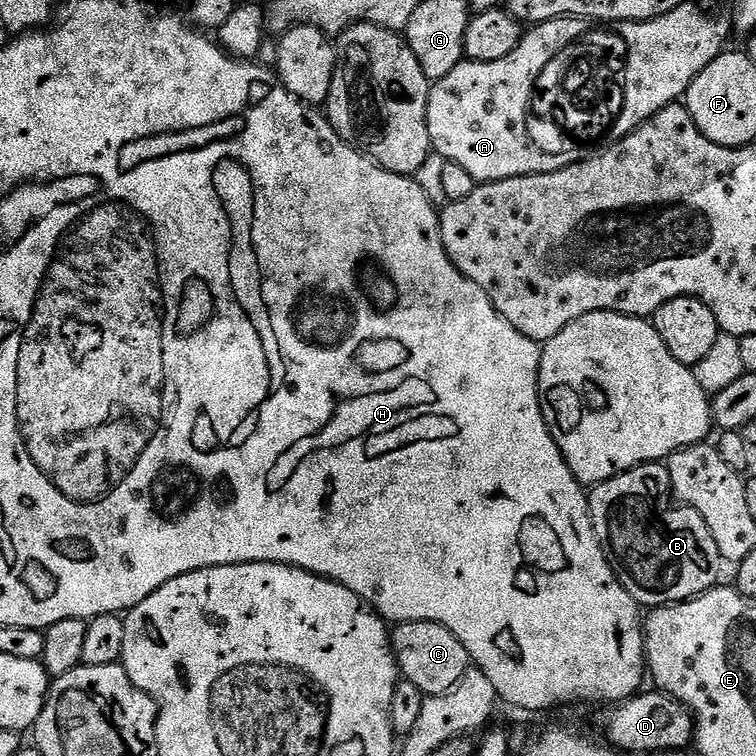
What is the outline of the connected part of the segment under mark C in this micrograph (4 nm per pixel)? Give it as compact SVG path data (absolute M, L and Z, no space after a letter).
M436 623L397 625L390 639L401 677L418 686L420 692L427 696L437 696L450 690L472 664L462 642L446 626Z

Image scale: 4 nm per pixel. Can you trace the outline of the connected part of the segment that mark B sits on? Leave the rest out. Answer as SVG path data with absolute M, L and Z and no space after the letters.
M663 463L639 464L637 468L626 470L606 482L595 485L588 492L588 513L592 515L592 528L610 562L614 574L622 582L626 591L645 609L663 608L669 604L683 604L695 596L702 595L721 583L722 561L718 554L718 542L710 534L702 514L698 510L675 506L665 512L655 512L648 501L648 488L644 484L664 484L668 470Z

